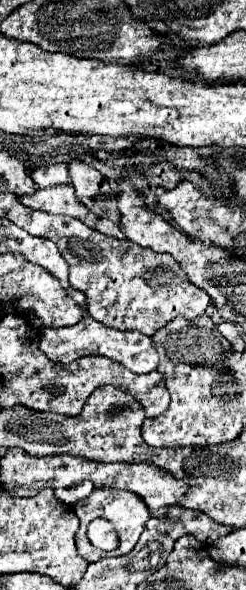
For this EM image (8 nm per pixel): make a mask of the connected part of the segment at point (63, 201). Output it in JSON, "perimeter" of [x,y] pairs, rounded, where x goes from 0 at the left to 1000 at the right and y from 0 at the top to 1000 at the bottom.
{"perimeter":[[[285,312],[154,322],[138,332],[81,336],[81,342],[114,353],[171,356],[171,359],[195,359],[195,363],[276,363],[293,369],[350,376],[358,383],[382,383],[390,373],[407,373],[341,346],[325,346],[325,339],[309,336],[301,319]]]}

